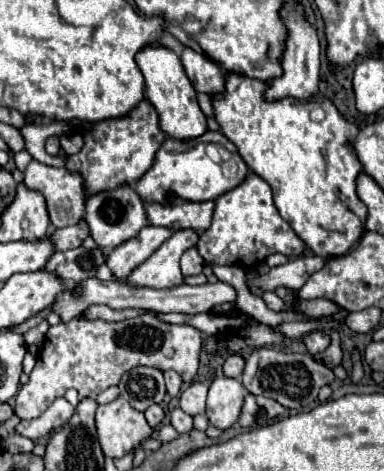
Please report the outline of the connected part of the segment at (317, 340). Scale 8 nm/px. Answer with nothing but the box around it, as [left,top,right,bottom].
[305,330,329,354]

